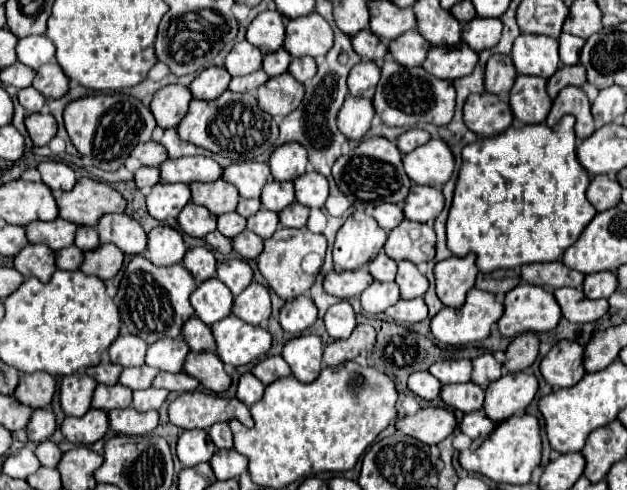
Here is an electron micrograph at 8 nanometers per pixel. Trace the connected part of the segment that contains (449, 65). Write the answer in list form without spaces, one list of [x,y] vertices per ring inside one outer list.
[[[457,44],[455,48],[429,48],[427,58],[423,62],[425,72],[433,74],[435,78],[441,80],[455,80],[455,78],[463,78],[467,74],[473,72],[477,64],[477,52],[473,52],[471,48],[467,48],[467,44]]]

